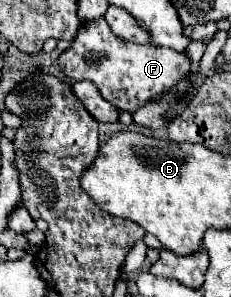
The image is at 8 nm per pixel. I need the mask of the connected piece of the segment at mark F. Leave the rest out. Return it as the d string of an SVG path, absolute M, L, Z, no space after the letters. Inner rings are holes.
M105 18L83 22L71 48L61 54L59 64L67 76L75 80L95 82L105 100L109 100L119 110L129 112L135 112L147 100L161 96L167 88L175 86L191 68L189 58L171 48L139 46L115 36Z

